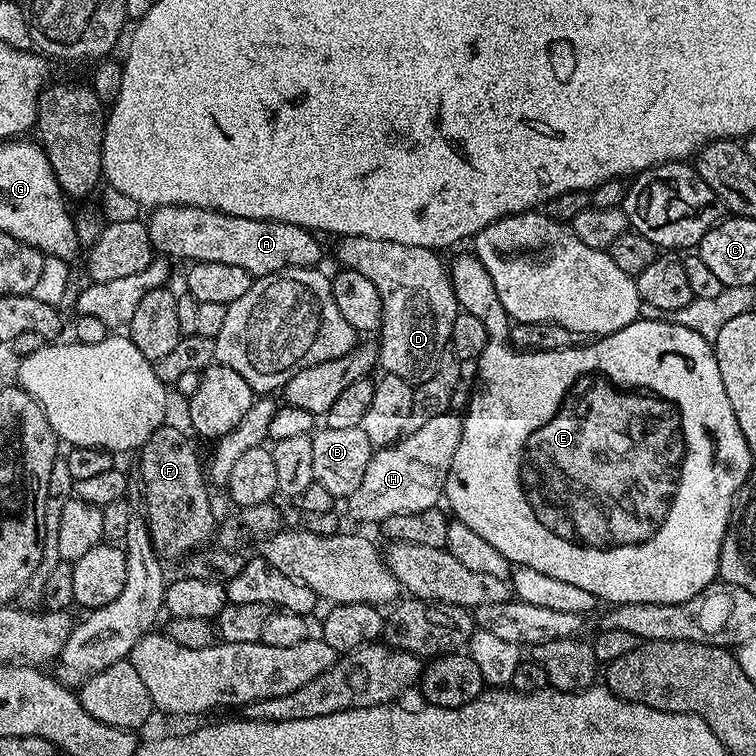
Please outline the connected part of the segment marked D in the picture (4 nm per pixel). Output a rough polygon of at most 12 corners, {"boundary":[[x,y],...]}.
{"boundary":[[346,236],[382,298],[379,367],[434,378],[458,311],[441,253]]}

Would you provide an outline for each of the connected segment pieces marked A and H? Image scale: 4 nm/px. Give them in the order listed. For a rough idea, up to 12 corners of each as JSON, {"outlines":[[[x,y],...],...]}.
{"outlines":[[[165,204],[153,249],[252,277],[315,268],[320,244],[290,222]],[[449,410],[375,449],[353,518],[437,507],[462,442]]]}

